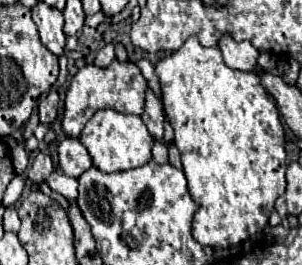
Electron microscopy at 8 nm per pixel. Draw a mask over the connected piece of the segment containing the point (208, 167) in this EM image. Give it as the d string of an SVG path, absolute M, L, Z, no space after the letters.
M190 37L176 53L168 55L166 59L158 61L156 65L156 75L160 79L160 85L162 85L162 97L164 97L164 111L174 127L174 143L176 147L180 149L180 155L182 155L182 171L186 175L186 181L188 181L188 191L192 195L192 199L200 205L198 211L194 213L194 219L192 219L192 235L194 239L200 243L200 245L208 245L212 249L228 249L232 245L238 245L242 241L246 241L250 235L258 233L264 229L264 225L268 223L268 217L274 209L274 201L284 193L286 189L286 151L285 151L285 132L281 122L280 115L278 115L278 109L276 105L268 99L264 87L260 85L260 73L262 69L256 67L254 71L236 71L236 69L230 69L226 67L224 59L222 59L222 53L218 47L202 47L198 43L198 37Z

